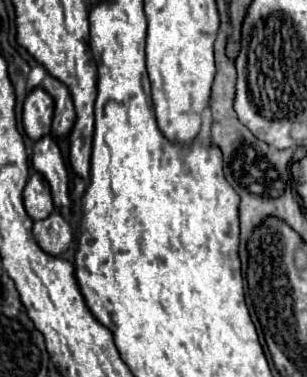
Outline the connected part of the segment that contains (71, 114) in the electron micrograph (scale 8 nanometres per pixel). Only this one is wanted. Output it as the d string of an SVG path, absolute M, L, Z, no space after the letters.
M47 76L41 84L41 88L45 88L53 100L55 100L55 118L53 118L53 134L59 138L67 138L69 130L73 128L75 122L75 108L73 108L73 100L71 94L67 90L65 84L61 84L57 78Z

